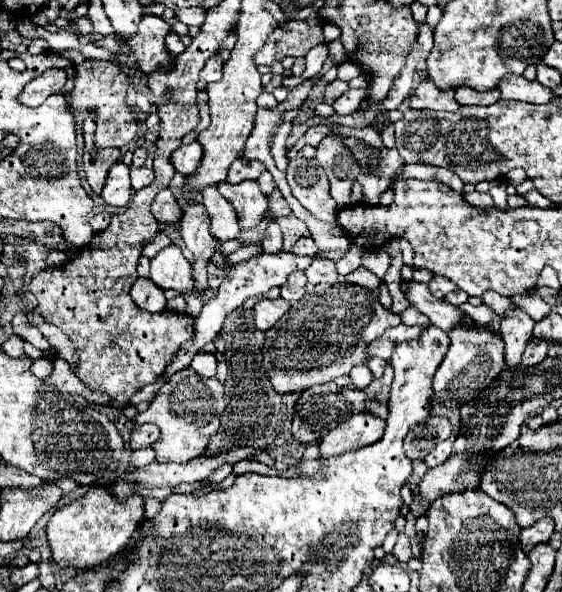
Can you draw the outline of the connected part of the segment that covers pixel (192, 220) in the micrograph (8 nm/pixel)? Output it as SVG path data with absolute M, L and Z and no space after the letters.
M185 202L183 204L183 218L181 218L181 238L183 244L193 252L193 276L197 276L197 290L207 288L207 262L213 256L215 238L209 232L211 220L203 204L199 202Z

